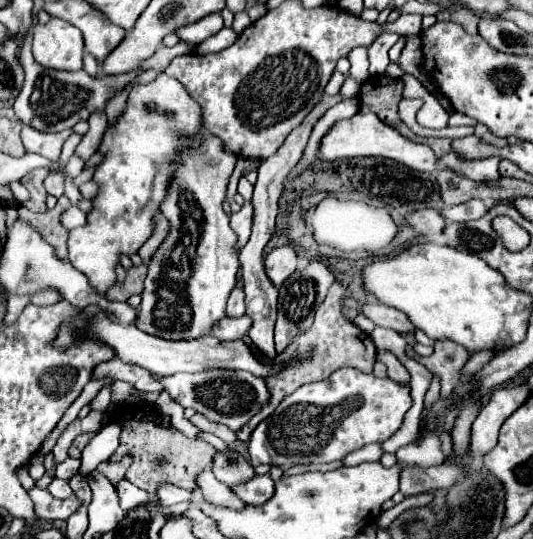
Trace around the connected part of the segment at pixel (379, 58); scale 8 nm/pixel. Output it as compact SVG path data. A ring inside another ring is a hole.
M382 34L380 38L376 38L376 42L368 48L368 56L370 56L370 74L384 74L390 58L388 58L388 50L392 48L392 44L398 40L398 34Z

